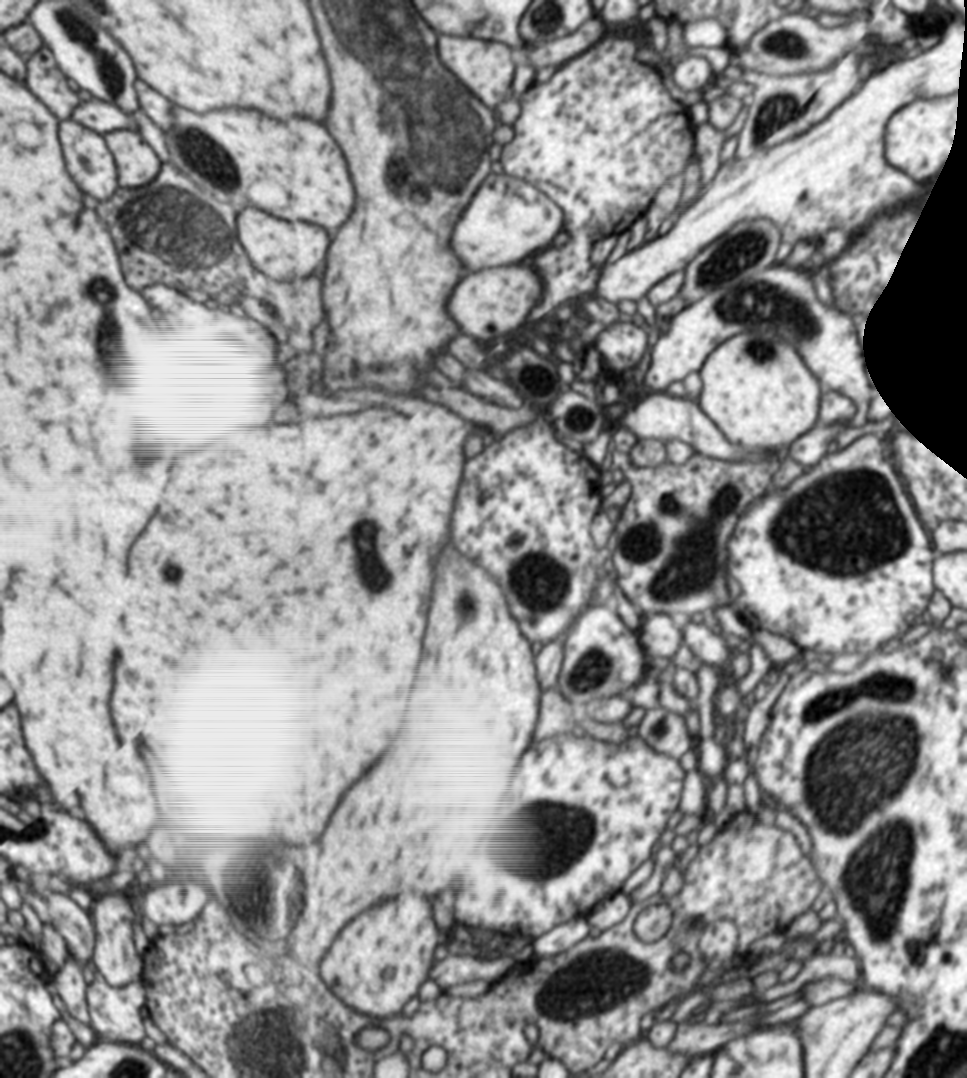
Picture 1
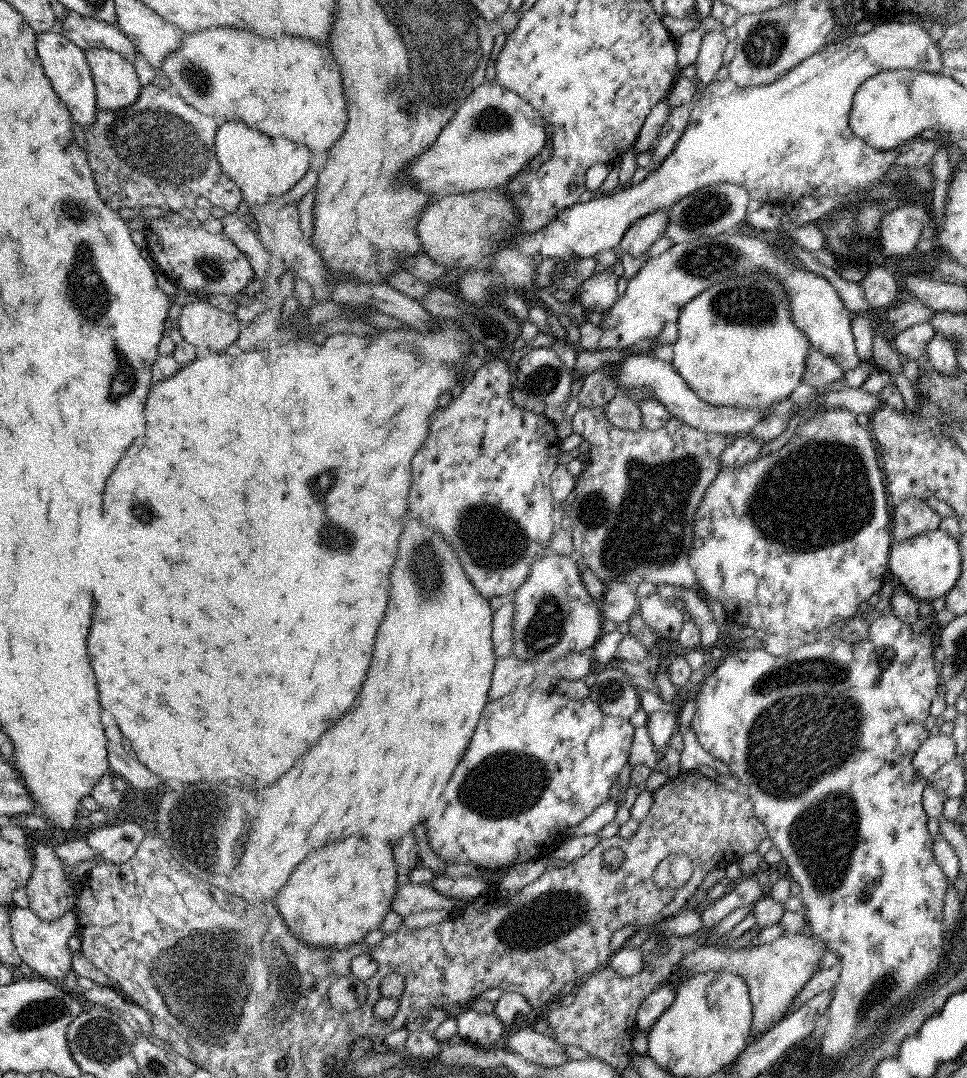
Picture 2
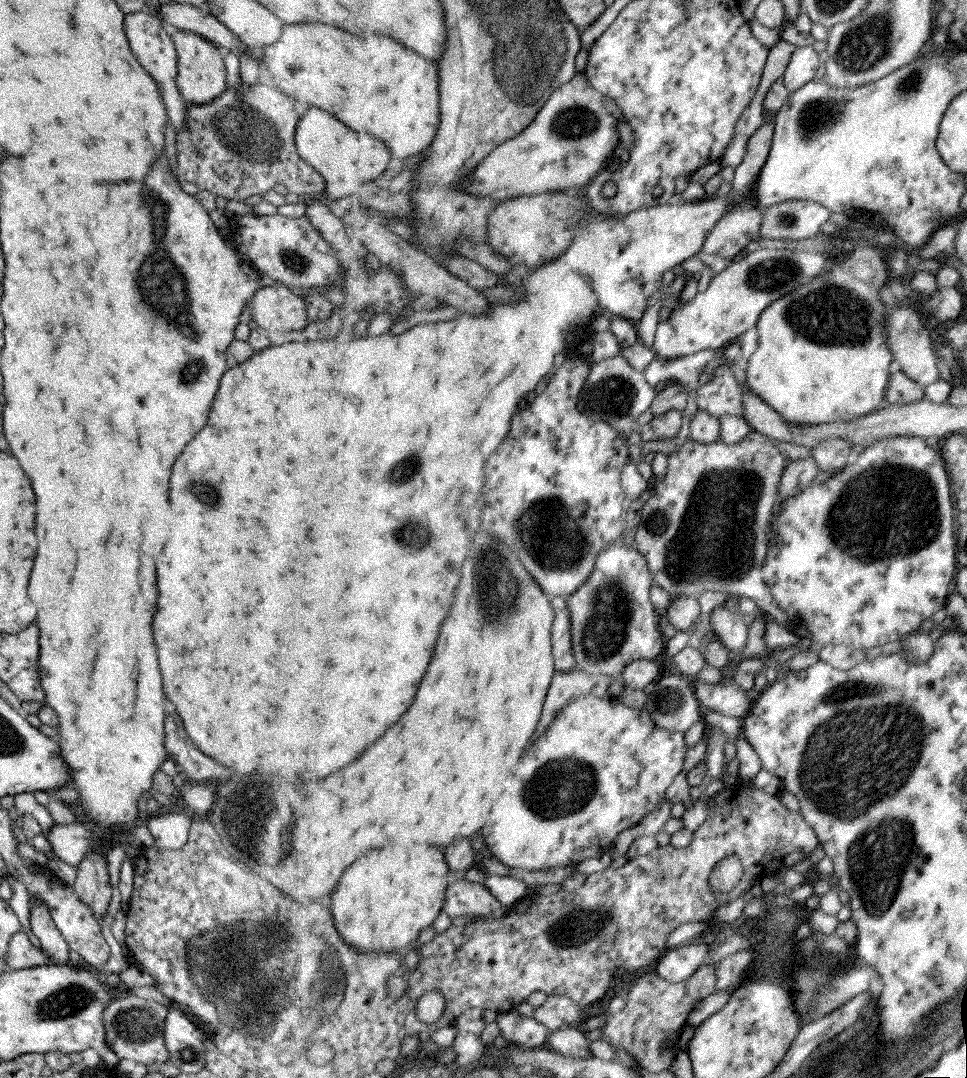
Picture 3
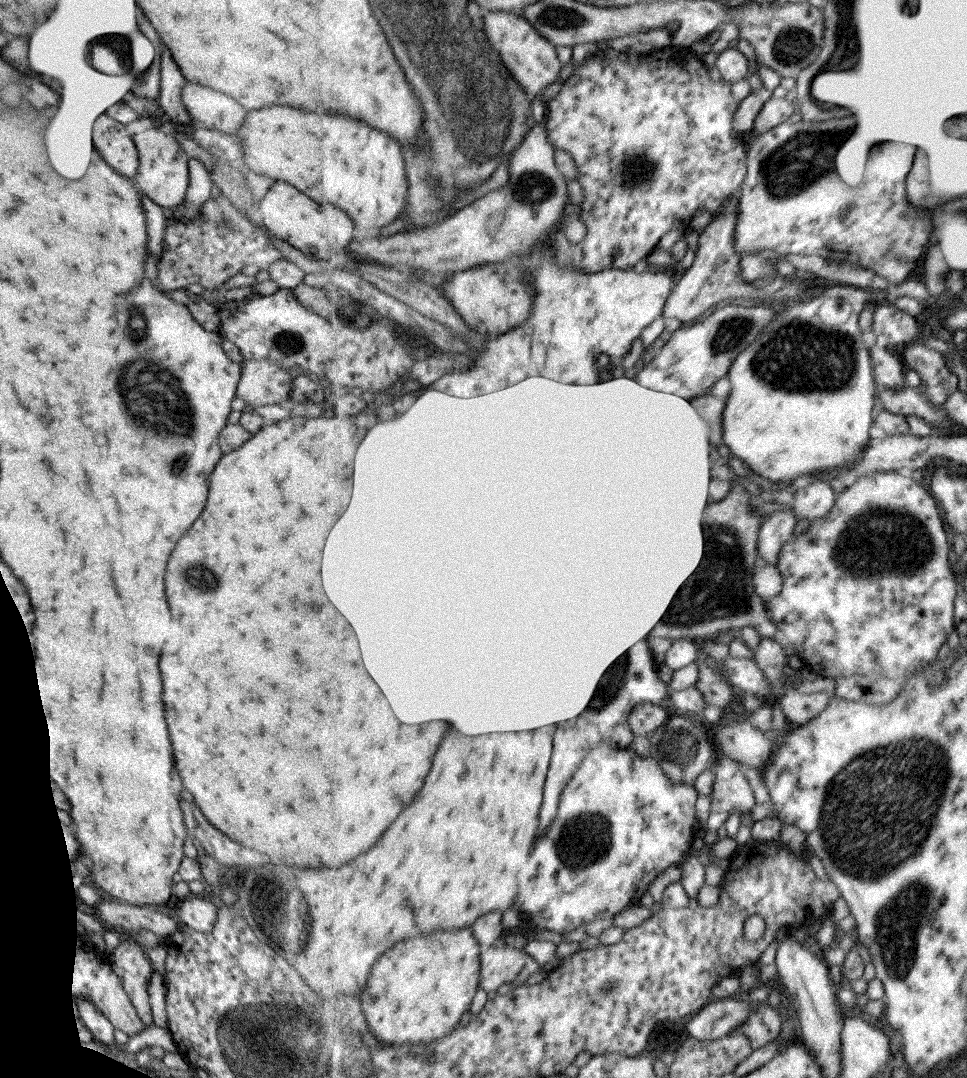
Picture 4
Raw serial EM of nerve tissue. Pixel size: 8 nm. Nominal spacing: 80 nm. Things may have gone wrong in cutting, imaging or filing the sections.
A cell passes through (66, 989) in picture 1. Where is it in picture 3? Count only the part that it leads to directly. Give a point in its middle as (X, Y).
(42, 926)

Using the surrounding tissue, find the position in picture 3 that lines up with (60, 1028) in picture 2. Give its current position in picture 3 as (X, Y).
(103, 1009)

